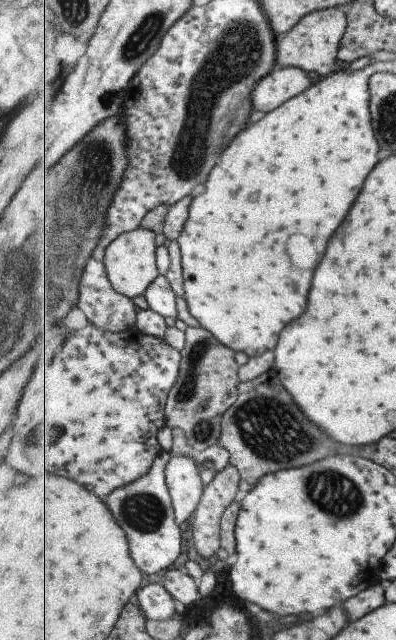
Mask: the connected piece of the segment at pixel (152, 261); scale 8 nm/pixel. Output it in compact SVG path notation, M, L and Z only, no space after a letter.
M142 226L121 234L110 243L105 252L105 267L109 281L118 292L134 298L149 290L160 274L156 266L156 247L157 234Z

